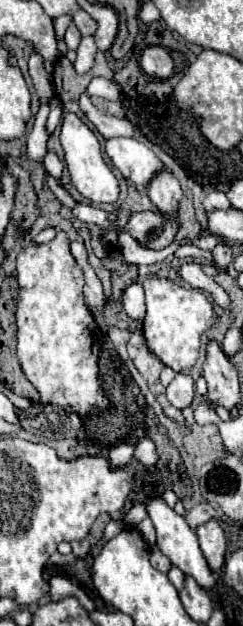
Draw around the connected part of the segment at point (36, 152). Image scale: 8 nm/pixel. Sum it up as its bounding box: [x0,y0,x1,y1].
[27,104,49,160]

